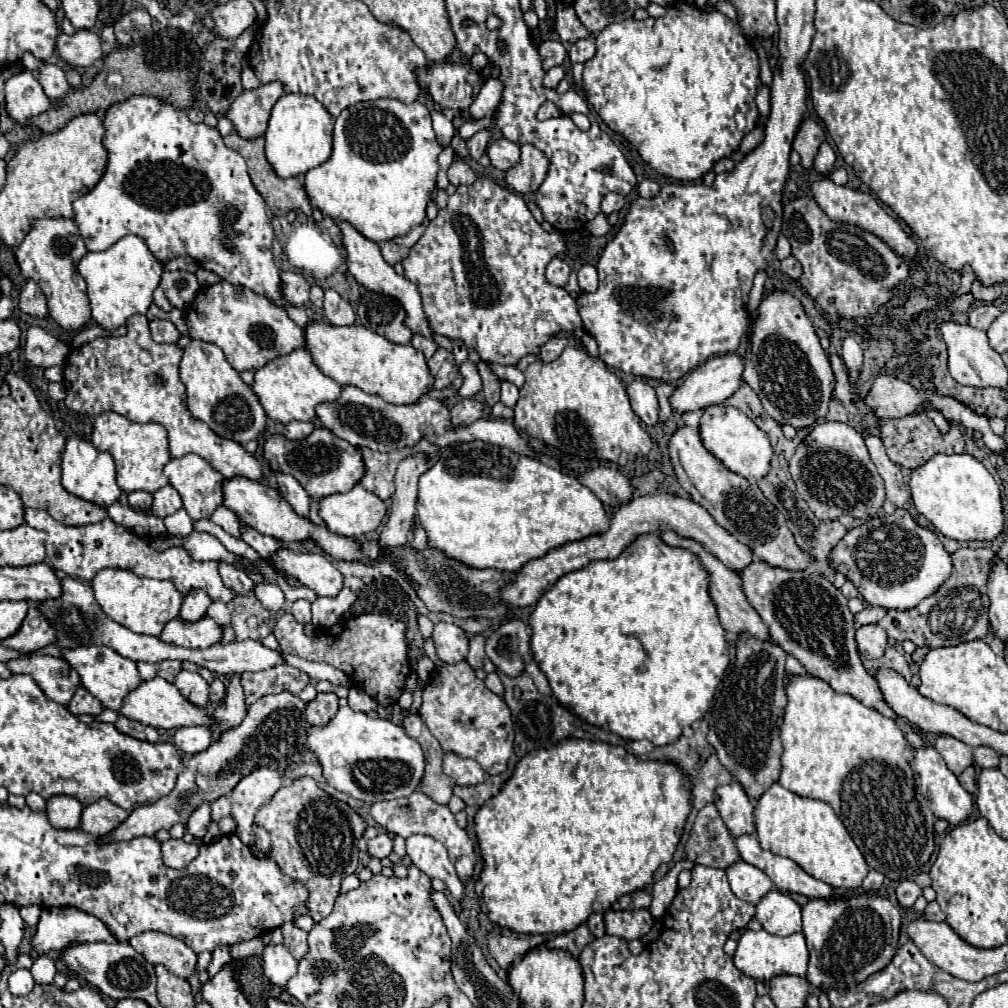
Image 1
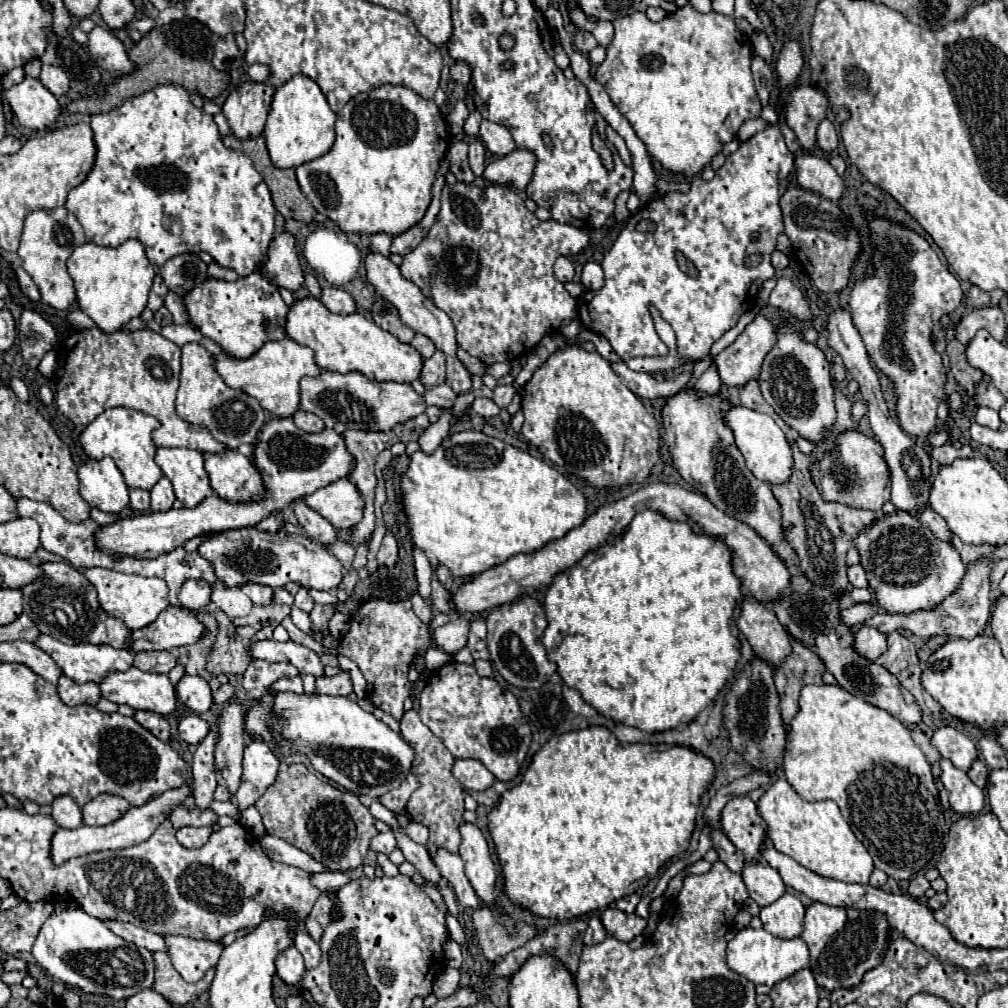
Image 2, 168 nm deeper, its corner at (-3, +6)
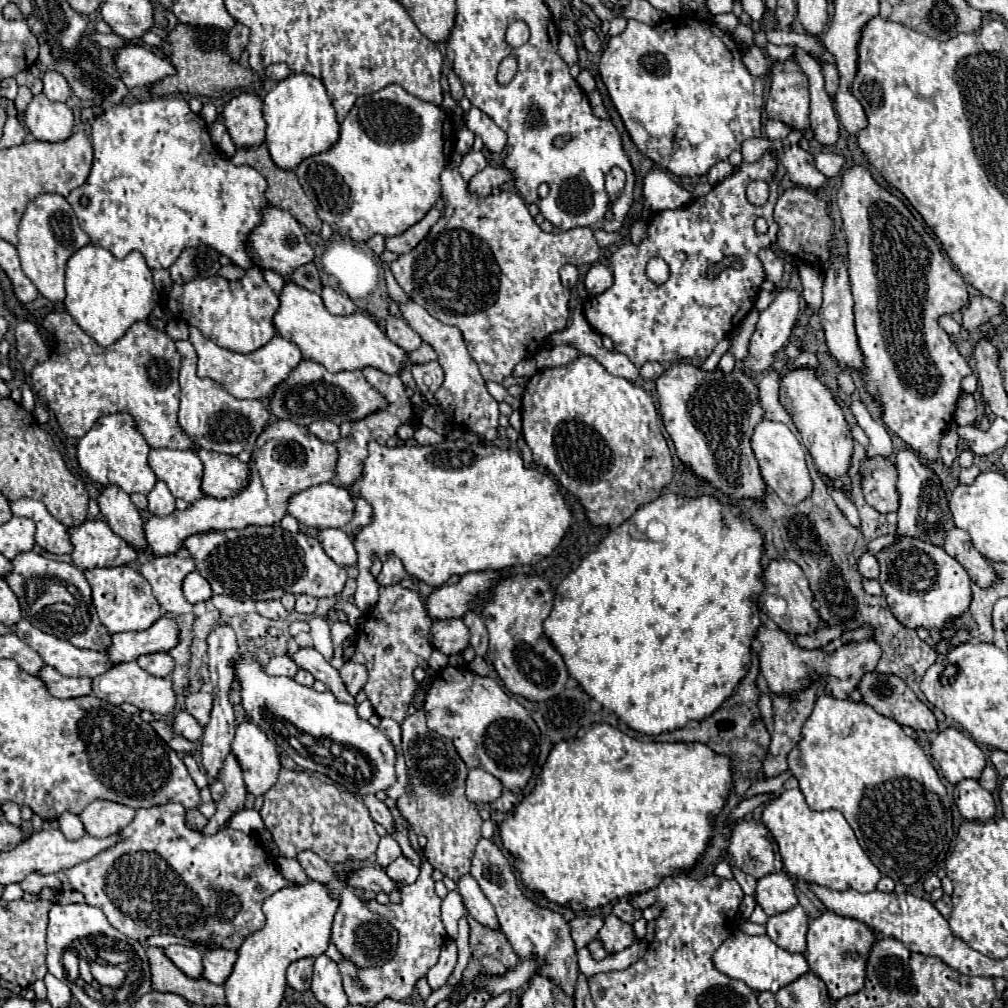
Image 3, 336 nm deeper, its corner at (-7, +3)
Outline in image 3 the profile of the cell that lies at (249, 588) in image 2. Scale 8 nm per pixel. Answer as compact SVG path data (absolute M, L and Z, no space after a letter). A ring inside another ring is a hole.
M263 600L263 602L257 602L257 612L265 618L271 618L271 620L279 620L279 618L285 618L287 616L287 610L283 608L283 604L279 600Z

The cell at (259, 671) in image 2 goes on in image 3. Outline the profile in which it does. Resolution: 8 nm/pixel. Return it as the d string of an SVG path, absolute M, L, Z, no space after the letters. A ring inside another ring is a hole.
M275 656L265 664L265 672L269 676L287 676L293 678L297 674L297 664L289 656Z

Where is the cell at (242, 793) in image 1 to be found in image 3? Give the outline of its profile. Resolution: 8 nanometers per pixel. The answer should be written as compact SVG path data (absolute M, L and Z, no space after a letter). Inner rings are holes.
M243 722L237 726L231 750L241 762L247 792L263 796L275 784L281 770L275 742L271 742L253 722Z

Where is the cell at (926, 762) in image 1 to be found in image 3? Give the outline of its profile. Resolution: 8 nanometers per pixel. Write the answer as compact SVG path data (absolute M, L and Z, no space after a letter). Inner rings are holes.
M961 780L953 788L955 804L963 818L967 820L991 820L995 816L995 802L993 796L979 786L977 780Z

